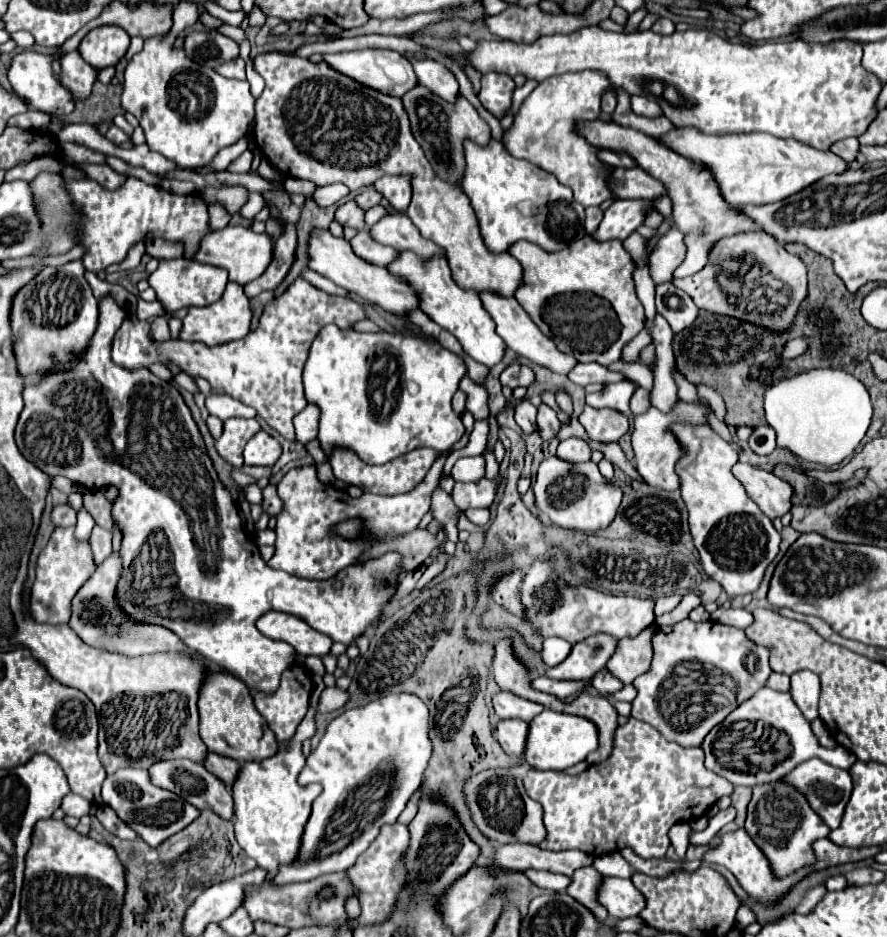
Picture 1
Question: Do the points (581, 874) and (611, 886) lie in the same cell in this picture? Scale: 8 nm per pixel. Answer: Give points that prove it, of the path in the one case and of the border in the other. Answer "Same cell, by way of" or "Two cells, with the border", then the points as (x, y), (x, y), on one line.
Two cells, with the border (603, 876), (601, 878), (601, 883), (597, 886), (596, 901), (597, 904), (600, 904), (602, 905), (602, 907), (606, 908), (610, 920)

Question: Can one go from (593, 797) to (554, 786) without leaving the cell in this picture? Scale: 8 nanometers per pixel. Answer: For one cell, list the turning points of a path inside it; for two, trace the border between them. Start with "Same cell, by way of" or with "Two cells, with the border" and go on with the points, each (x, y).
Same cell, by way of (573, 798), (556, 778), (553, 784)

